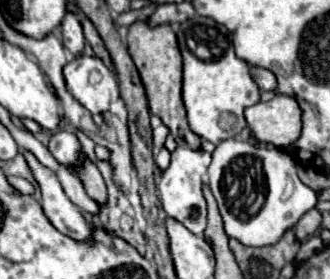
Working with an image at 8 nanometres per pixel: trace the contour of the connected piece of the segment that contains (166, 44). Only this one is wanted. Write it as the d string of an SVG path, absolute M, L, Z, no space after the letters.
M144 21L130 25L128 51L134 59L134 65L142 77L144 87L146 87L150 111L158 113L158 117L170 129L170 133L176 137L176 141L180 141L178 145L200 151L202 139L190 131L188 119L186 119L186 109L182 103L182 55L178 51L176 35L170 29L170 25L148 27L148 23L144 23Z

